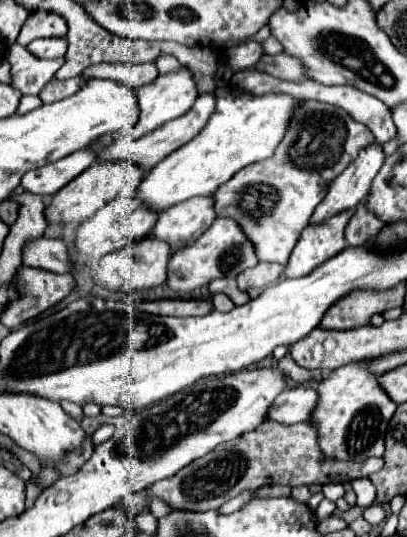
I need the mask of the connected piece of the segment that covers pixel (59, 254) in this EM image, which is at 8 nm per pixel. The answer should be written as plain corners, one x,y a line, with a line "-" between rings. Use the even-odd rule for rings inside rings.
39,238
29,242
23,252
23,266
41,268
55,274
69,274
73,272
73,262
69,256
69,246
57,238

